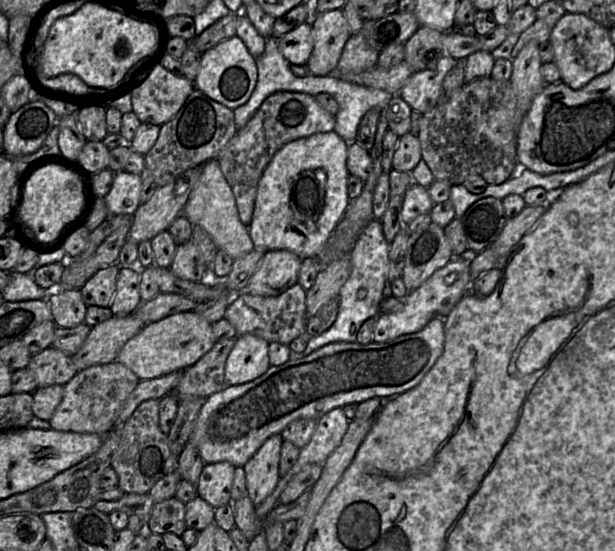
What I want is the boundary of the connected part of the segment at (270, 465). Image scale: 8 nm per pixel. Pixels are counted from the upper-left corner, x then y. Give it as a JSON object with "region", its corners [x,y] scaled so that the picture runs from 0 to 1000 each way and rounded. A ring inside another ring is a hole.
{"region":[[[455,788],[442,789],[395,846],[402,898],[415,918],[423,917],[452,880],[459,804]]]}

